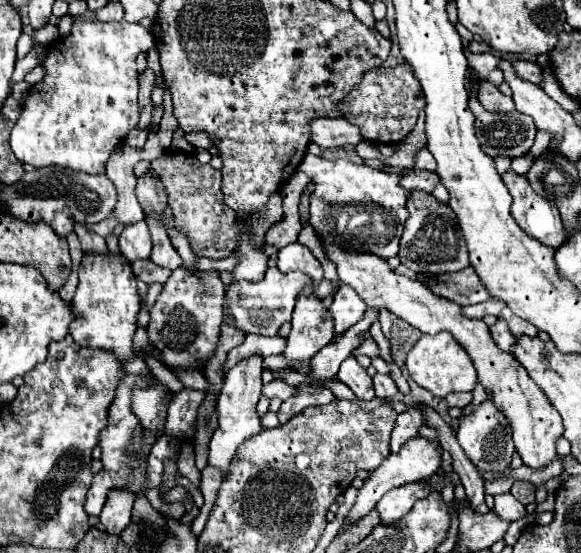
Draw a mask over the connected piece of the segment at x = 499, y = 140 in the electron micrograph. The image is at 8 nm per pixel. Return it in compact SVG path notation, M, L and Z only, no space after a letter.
M470 98L470 110L476 116L476 136L492 158L494 156L524 156L534 144L536 126L530 116L520 112L508 114L492 114L482 108L478 98Z

